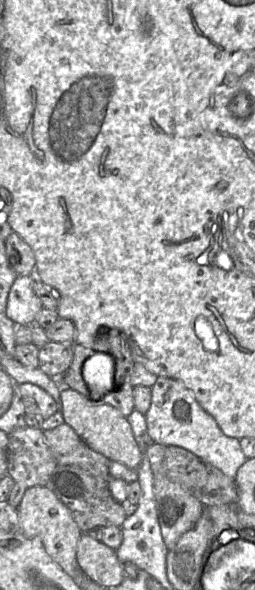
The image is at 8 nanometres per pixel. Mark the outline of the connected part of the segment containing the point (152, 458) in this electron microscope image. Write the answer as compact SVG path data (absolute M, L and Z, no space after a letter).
M153 444L147 448L147 456L154 477L154 494L162 536L167 548L171 550L175 547L179 538L196 525L205 506L180 485L168 479L163 468L165 451L165 445Z

